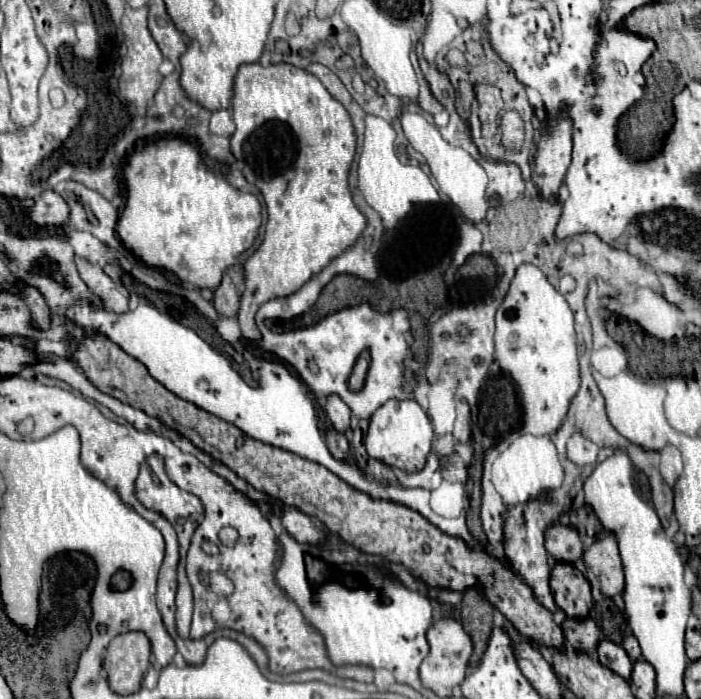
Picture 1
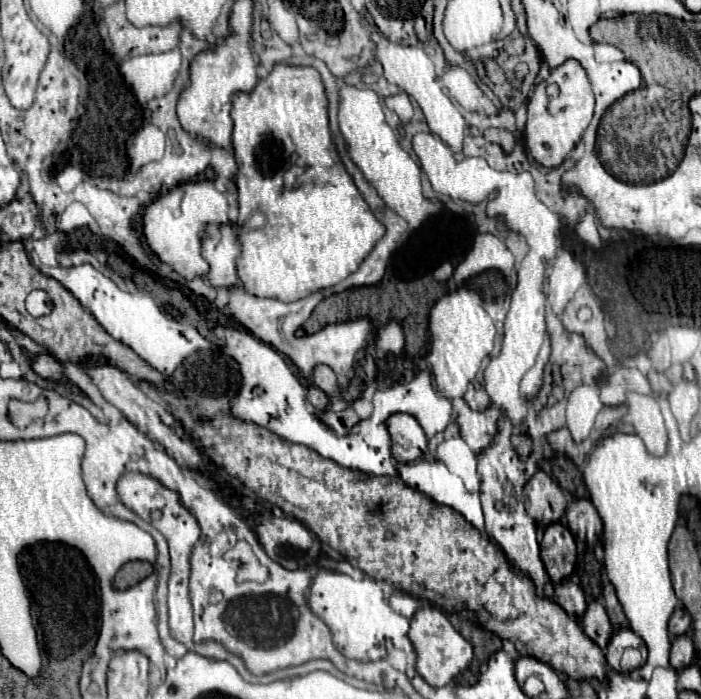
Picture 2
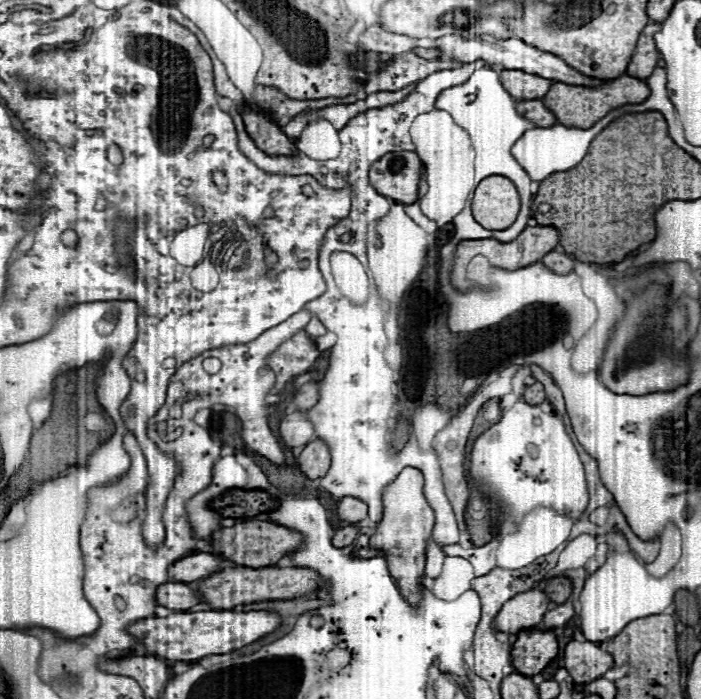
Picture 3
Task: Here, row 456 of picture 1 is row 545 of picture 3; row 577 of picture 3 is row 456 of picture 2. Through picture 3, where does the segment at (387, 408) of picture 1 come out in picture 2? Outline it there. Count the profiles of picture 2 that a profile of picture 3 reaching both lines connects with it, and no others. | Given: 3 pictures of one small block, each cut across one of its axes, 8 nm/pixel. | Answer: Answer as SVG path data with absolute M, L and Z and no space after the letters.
M394 414L386 420L386 428L392 440L392 456L406 464L424 458L426 434L418 420L410 414Z

